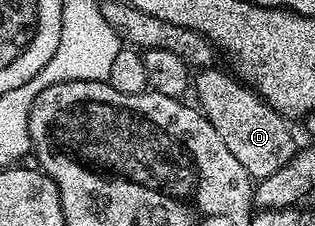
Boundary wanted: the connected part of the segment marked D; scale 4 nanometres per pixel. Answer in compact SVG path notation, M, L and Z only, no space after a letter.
M219 67L198 70L193 77L194 100L213 131L221 135L221 143L229 147L231 154L237 158L237 163L245 167L248 175L253 179L271 176L289 163L297 150L297 143L291 138L291 129L287 126L290 125L288 118L281 116L274 107L230 72L227 73L222 73Z

